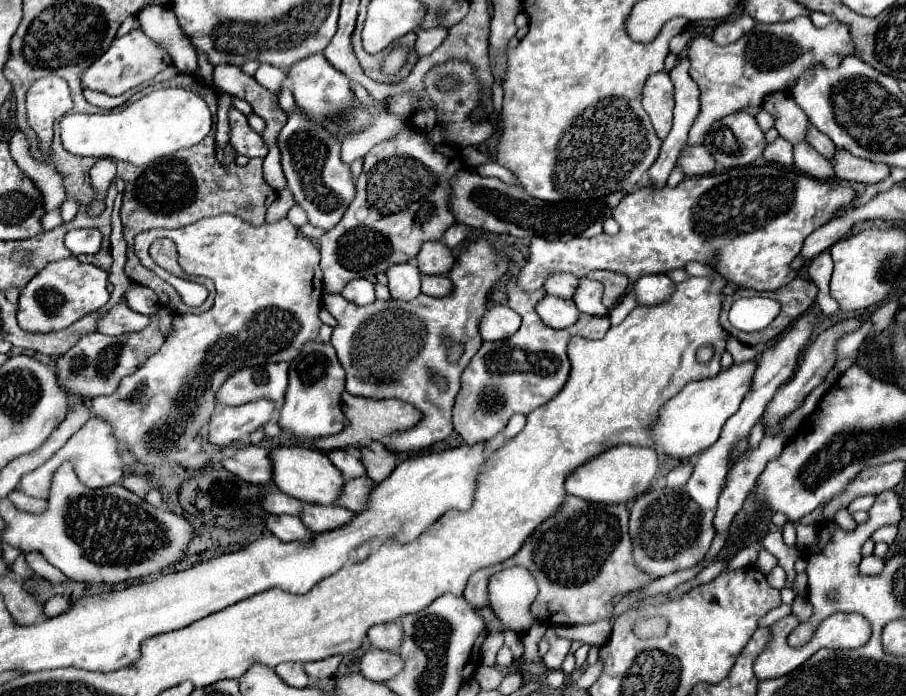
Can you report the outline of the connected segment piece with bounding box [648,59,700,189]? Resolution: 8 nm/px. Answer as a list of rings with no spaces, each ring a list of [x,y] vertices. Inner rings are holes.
[[[684,59],[670,71],[670,79],[674,83],[674,99],[676,99],[674,125],[672,125],[672,131],[668,133],[668,137],[662,141],[662,149],[660,149],[656,163],[648,169],[652,187],[656,187],[656,189],[666,185],[666,179],[668,179],[670,171],[674,169],[676,157],[678,157],[682,145],[686,143],[692,121],[700,111],[700,101],[698,101],[700,91],[698,91],[698,85],[688,75],[688,65],[690,63]]]

